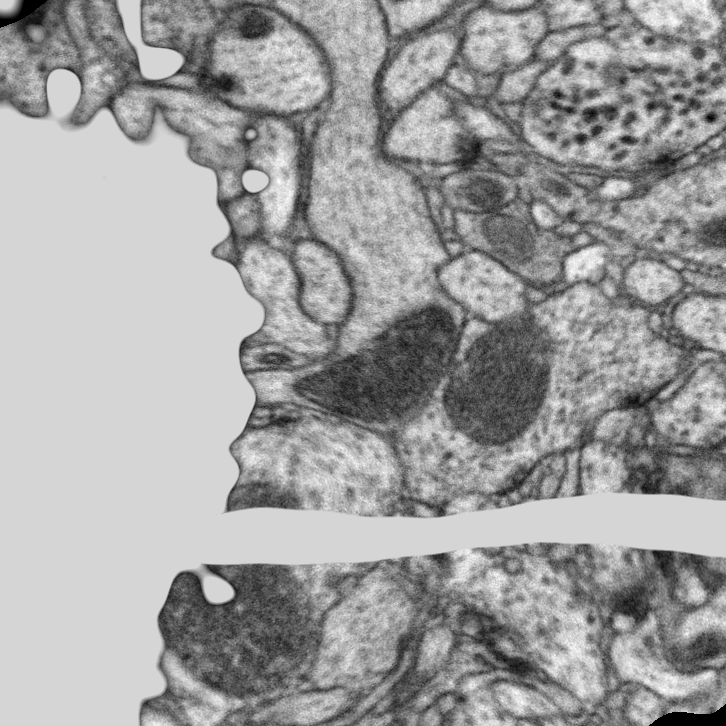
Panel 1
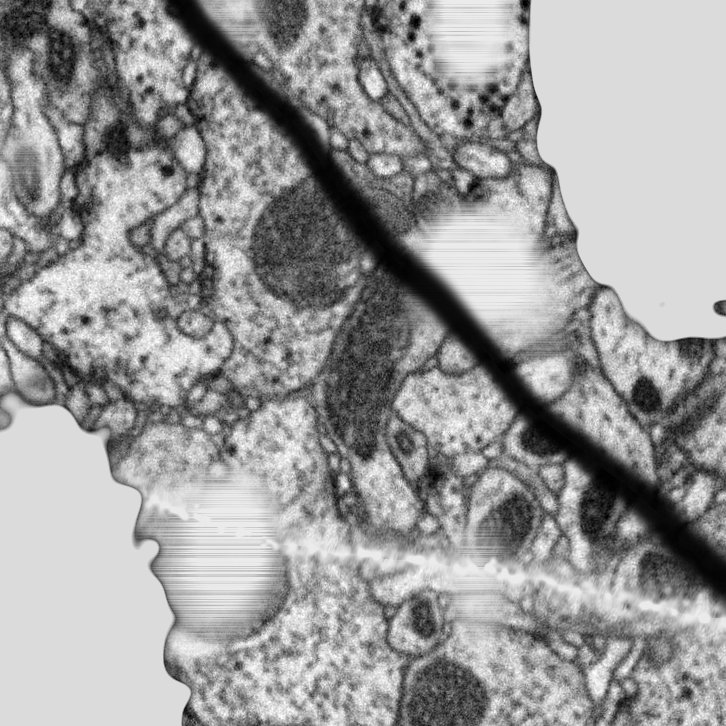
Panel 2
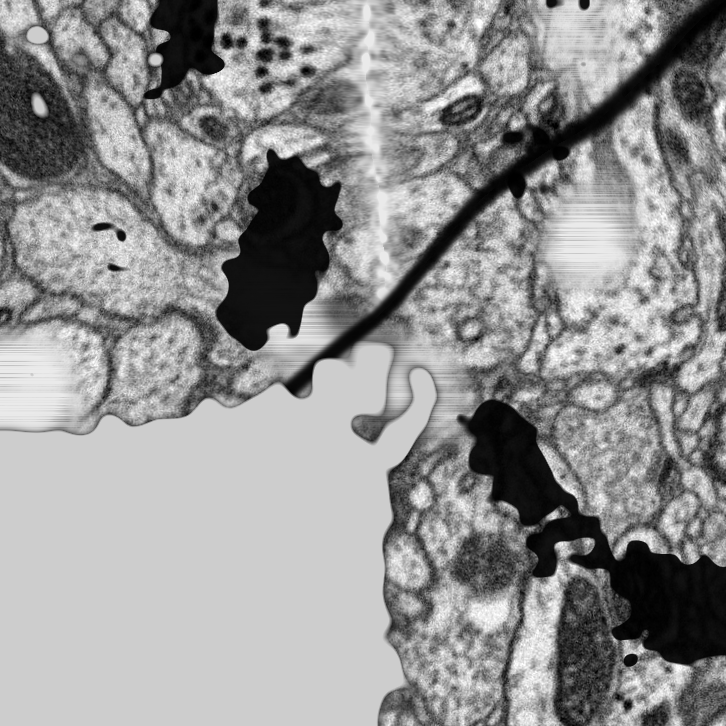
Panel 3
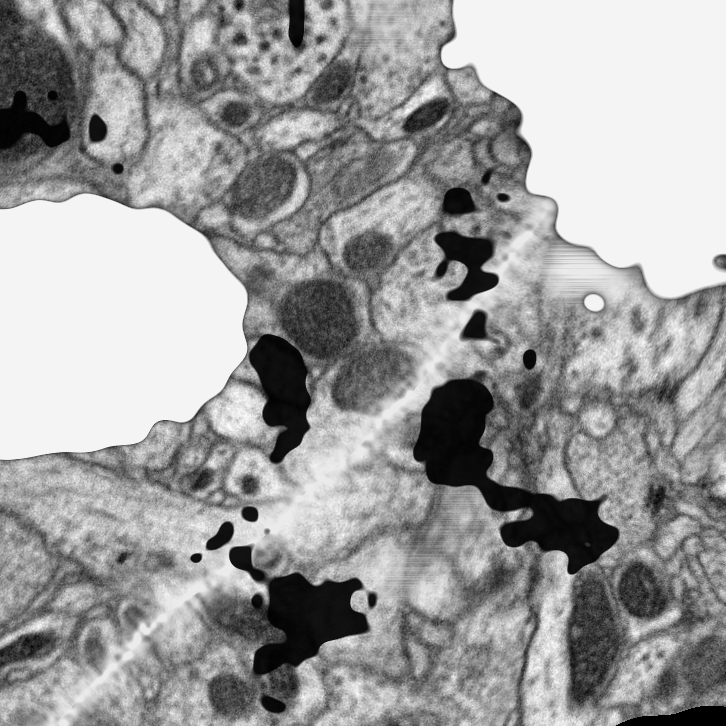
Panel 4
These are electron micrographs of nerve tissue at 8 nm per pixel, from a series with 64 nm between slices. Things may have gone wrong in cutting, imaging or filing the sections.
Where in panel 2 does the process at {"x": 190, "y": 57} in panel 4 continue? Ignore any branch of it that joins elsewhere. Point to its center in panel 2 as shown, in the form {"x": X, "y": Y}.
{"x": 518, "y": 108}

